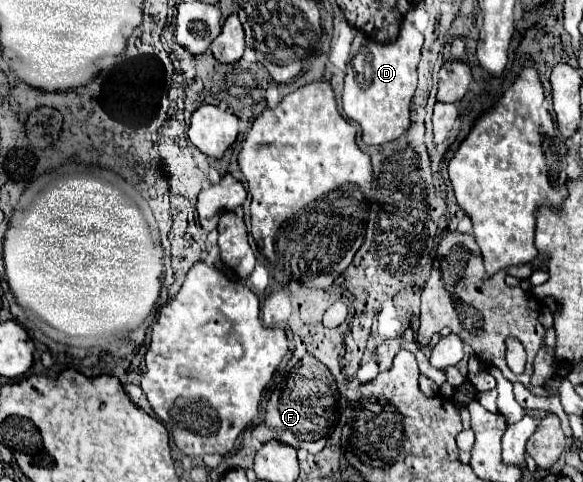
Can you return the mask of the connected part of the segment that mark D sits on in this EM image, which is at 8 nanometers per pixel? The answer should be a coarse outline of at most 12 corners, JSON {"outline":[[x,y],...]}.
{"outline":[[356,33],[342,109],[366,145],[398,139],[424,35]]}

